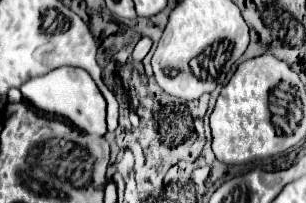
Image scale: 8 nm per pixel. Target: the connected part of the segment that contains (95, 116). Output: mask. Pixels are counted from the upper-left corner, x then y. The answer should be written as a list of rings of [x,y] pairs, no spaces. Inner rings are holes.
[[[55,68],[49,74],[27,80],[19,90],[21,90],[23,98],[27,102],[31,102],[37,110],[43,110],[43,112],[55,114],[55,116],[63,116],[87,134],[103,136],[107,132],[105,130],[105,98],[99,92],[93,78],[81,68]]]

